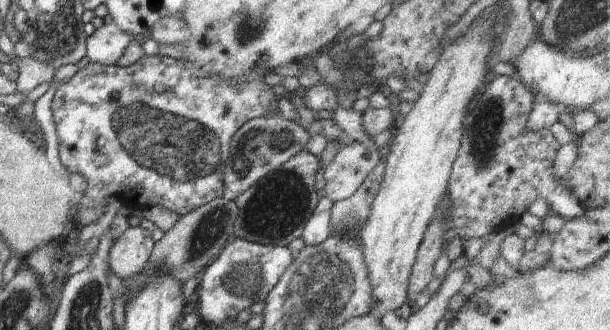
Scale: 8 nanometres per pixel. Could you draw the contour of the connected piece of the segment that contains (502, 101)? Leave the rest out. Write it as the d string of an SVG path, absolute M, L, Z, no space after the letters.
M490 75L487 84L480 90L478 95L475 97L469 109L466 111L466 116L463 118L462 136L461 136L461 147L459 148L458 156L456 157L455 163L452 165L452 172L448 181L447 193L450 196L450 201L452 202L452 210L450 213L450 221L452 222L453 231L463 241L469 239L477 239L477 237L483 237L487 234L501 233L504 230L509 230L518 225L521 215L529 209L529 205L535 201L537 198L545 199L550 207L550 212L556 215L560 215L564 219L568 218L578 218L586 213L584 207L581 205L580 201L571 193L568 189L568 185L564 182L562 178L559 180L554 175L554 159L556 158L556 153L560 148L561 144L558 139L552 134L550 130L527 130L526 123L531 113L531 109L535 103L538 102L538 97L533 95L526 87L523 85L522 81L517 76L507 77L501 75Z

